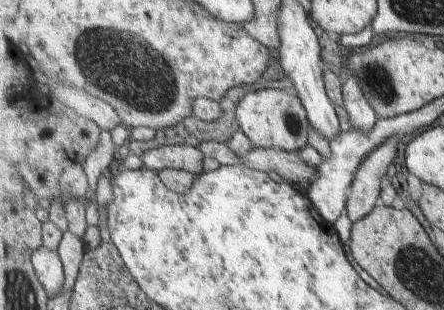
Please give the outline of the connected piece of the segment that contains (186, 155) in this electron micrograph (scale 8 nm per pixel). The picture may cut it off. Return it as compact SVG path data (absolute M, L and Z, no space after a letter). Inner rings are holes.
M168 146L154 148L146 152L142 161L148 170L184 170L191 174L200 175L204 171L204 152L194 146Z

